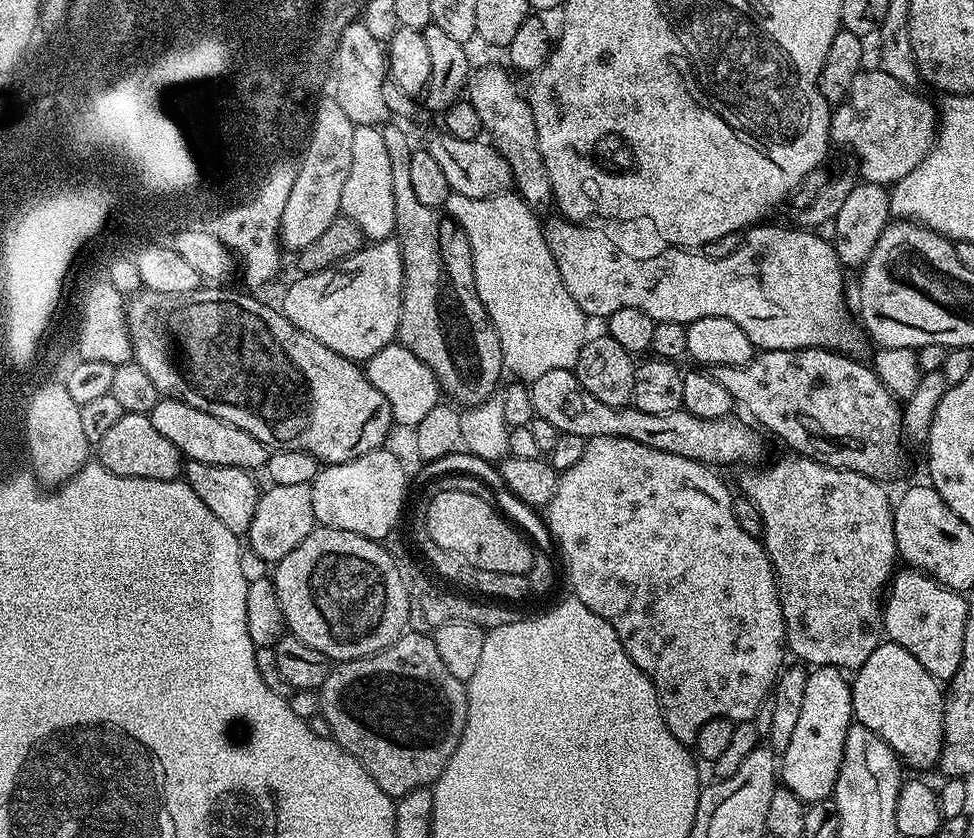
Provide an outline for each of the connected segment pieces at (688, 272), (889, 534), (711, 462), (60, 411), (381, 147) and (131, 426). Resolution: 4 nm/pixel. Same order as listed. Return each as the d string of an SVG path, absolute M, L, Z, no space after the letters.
M563 218L547 221L544 224L544 237L552 253L554 262L557 263L558 271L566 284L570 296L574 302L583 310L588 318L594 316L604 316L611 318L614 313L623 308L632 308L635 312L644 312L650 319L657 322L674 322L675 324L690 325L703 316L717 316L718 318L730 318L734 326L742 326L746 338L750 338L753 349L773 352L774 350L802 350L803 348L826 348L841 354L856 354L860 348L861 333L848 325L848 308L844 305L844 275L846 269L840 263L836 248L832 245L831 239L824 239L815 231L793 226L793 228L764 228L756 226L751 229L750 235L753 240L745 242L741 248L736 248L733 252L728 252L725 256L703 256L705 253L700 250L693 250L688 256L680 256L680 252L672 252L672 256L660 256L660 260L648 260L648 264L636 264L636 260L628 260L628 256L615 256L612 253L612 244L600 236L600 232L592 232L588 224L584 222L573 222Z
M784 454L781 460L773 464L765 463L763 466L753 467L740 480L739 491L758 506L758 514L762 514L762 526L764 535L762 543L768 552L772 568L776 571L776 587L780 590L780 605L782 606L782 618L784 619L784 639L789 653L797 656L799 663L812 668L837 667L841 670L855 670L874 654L874 650L882 643L882 625L884 623L884 609L882 607L886 595L886 589L894 575L894 569L898 564L896 554L896 539L894 538L894 522L892 521L893 501L888 501L888 492L885 485L878 480L872 480L869 476L863 476L850 470L831 468L812 460L809 456L799 454Z
M573 369L547 371L542 377L531 381L530 391L537 417L546 419L559 433L582 434L587 441L607 436L619 440L631 440L633 444L643 444L645 448L662 450L709 466L717 466L716 464L752 466L765 459L764 440L751 423L743 424L732 416L723 416L717 420L698 418L683 410L670 414L642 414L642 410L631 406L627 408L606 406L606 402L594 398L594 394L590 394L586 386L582 386Z
M50 380L44 390L38 392L34 398L32 410L30 410L30 422L28 422L29 449L26 452L30 470L36 482L45 490L54 490L65 484L74 474L81 471L90 458L90 442L83 431L80 404L74 402L65 383L56 383Z
M354 127L354 158L350 162L350 174L346 174L346 186L342 186L340 211L358 226L358 230L362 230L365 241L387 240L396 232L390 157L379 127Z
M126 412L118 423L110 429L95 445L98 463L114 474L122 474L130 478L154 478L155 480L179 480L184 471L186 458L168 441L163 434L154 430L154 422L142 414Z

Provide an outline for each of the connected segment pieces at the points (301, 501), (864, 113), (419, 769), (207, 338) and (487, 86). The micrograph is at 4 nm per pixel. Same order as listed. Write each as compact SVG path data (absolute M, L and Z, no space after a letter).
M273 484L261 491L254 512L254 522L250 522L250 530L246 533L246 544L254 554L258 554L258 557L267 562L275 562L286 558L286 554L290 554L290 550L294 550L298 542L305 540L315 527L317 523L311 484L302 486Z
M864 68L854 76L843 103L833 109L831 141L852 148L865 183L880 187L896 184L932 149L938 131L938 108L914 91L879 68Z
M405 631L393 644L372 656L337 663L328 673L320 693L320 715L330 722L331 739L340 744L386 790L386 794L399 798L415 788L427 788L439 781L446 762L454 754L462 738L468 713L468 689L465 681L454 678L438 655L431 635Z
M201 286L186 294L162 294L141 290L127 301L128 333L132 339L134 363L146 370L150 382L158 386L161 397L181 400L198 410L206 410L206 414L214 414L214 418L222 418L222 422L230 422L230 426L238 426L238 430L254 434L254 438L258 438L258 442L262 442L270 450L302 450L324 466L350 462L362 454L370 454L375 448L385 447L384 439L387 438L388 431L394 428L390 402L386 400L386 394L382 394L382 390L378 390L368 381L367 371L357 361L347 360L342 354L330 350L330 346L322 346L322 342L310 338L310 334L291 324L284 317L283 311L276 309L275 312L270 305L255 300L252 297L255 295L244 290L227 292L226 289L224 286Z
M480 68L471 73L466 85L466 98L478 110L487 139L497 148L504 161L512 167L512 183L515 191L534 210L541 210L553 203L552 183L542 162L542 150L538 150L538 130L534 126L534 114L527 99L516 89L516 84L500 68Z

